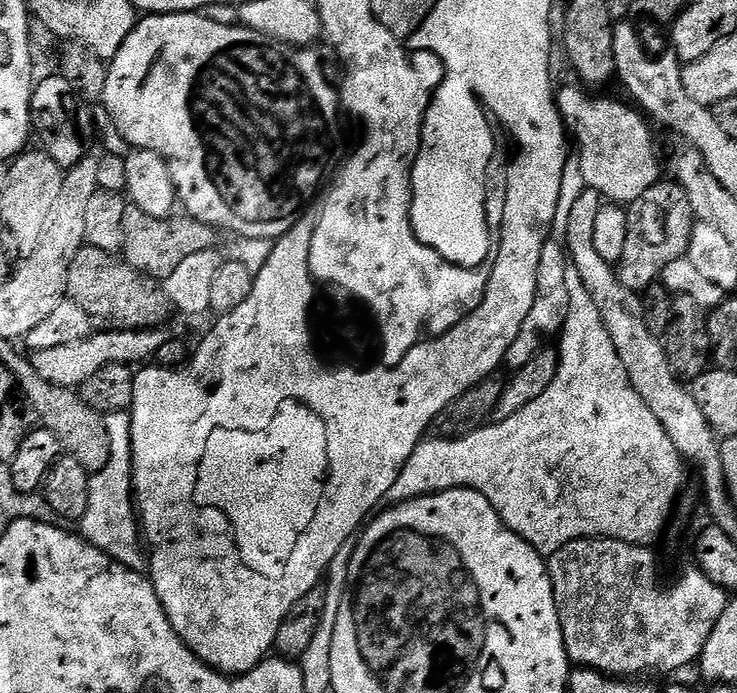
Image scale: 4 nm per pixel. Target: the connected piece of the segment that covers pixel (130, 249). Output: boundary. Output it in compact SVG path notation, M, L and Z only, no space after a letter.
M129 203L122 218L122 260L134 270L153 278L163 278L171 274L185 258L190 258L190 254L202 254L202 250L215 249L216 236L217 229L198 222L193 216L173 214L167 218L154 218L138 210L136 204Z

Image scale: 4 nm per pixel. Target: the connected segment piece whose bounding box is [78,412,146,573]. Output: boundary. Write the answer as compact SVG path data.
M110 412L104 416L104 421L106 434L110 434L110 458L102 470L89 475L90 502L86 502L86 514L78 522L78 532L111 560L117 560L122 566L143 573L146 568L146 552L142 547L142 528L134 507L132 487L132 417L128 412Z

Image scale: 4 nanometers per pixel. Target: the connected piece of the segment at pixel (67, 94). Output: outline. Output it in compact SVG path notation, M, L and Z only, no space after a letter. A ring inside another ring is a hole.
M59 74L48 76L37 83L32 90L32 127L35 135L40 135L43 151L48 153L54 162L67 170L73 168L82 158L88 155L92 140L92 112L83 96L77 94Z

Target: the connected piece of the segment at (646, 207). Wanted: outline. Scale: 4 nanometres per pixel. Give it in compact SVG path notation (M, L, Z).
M659 182L650 186L637 201L627 205L626 211L626 246L622 250L619 264L615 265L616 276L622 286L642 294L663 277L670 262L678 262L687 257L694 217L686 194L675 182Z

